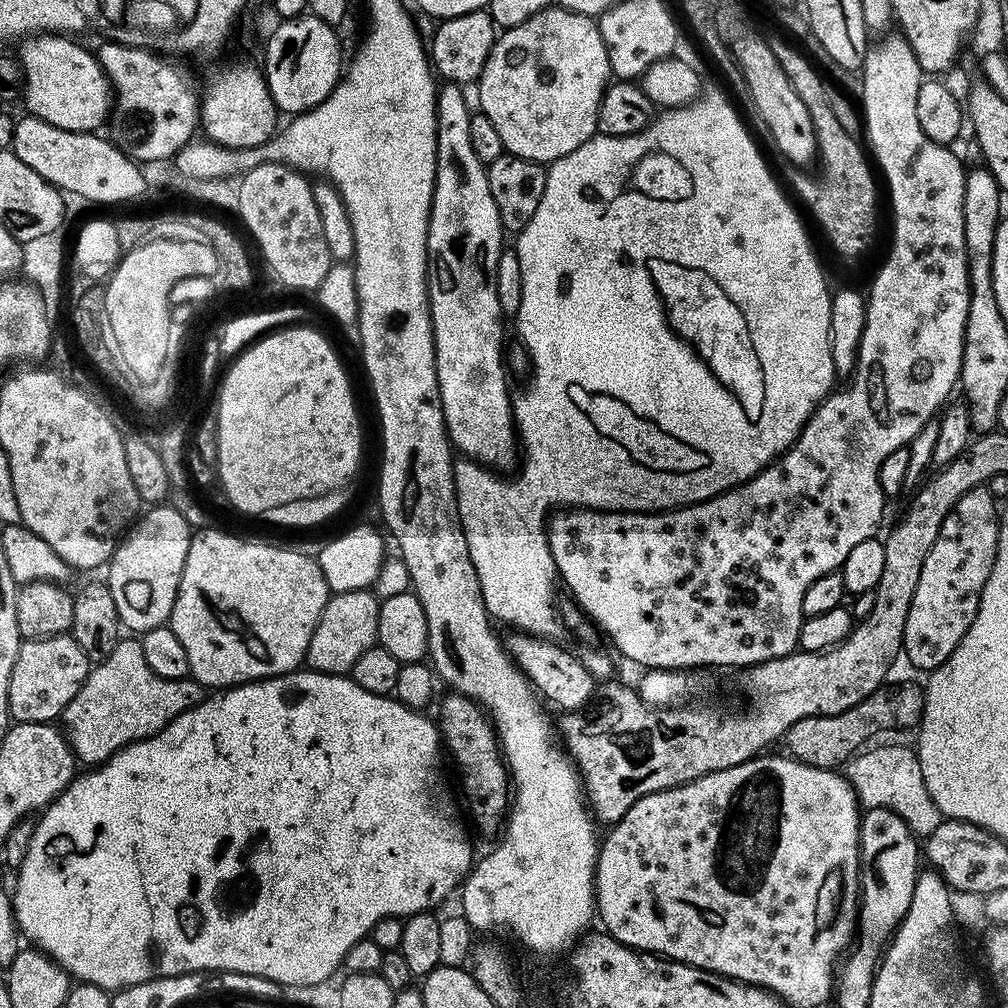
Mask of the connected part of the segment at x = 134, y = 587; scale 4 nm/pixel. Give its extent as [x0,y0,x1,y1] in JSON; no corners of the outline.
[106,504,193,634]

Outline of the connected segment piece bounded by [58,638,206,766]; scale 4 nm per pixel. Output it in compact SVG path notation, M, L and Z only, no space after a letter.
M121 639L120 643L114 646L114 654L110 654L110 658L106 658L89 671L82 690L78 690L74 698L70 698L66 710L58 717L64 736L81 765L104 764L115 752L122 750L127 744L147 740L156 732L161 732L171 720L178 718L178 714L190 710L195 704L205 699L205 689L191 678L182 680L158 678L158 674L154 674L154 670L150 670L149 664L146 663L146 654L142 654L139 639L132 639Z

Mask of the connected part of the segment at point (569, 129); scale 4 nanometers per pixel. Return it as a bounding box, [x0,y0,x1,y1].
[478,6,612,166]

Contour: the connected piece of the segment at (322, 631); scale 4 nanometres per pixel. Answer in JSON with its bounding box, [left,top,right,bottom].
[306,590,380,676]

